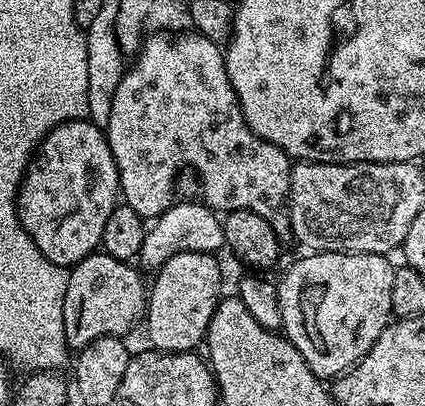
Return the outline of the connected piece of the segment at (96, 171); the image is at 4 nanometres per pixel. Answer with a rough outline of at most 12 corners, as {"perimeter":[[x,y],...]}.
{"perimeter":[[89,120],[46,133],[18,219],[52,264],[101,247],[118,169]]}

